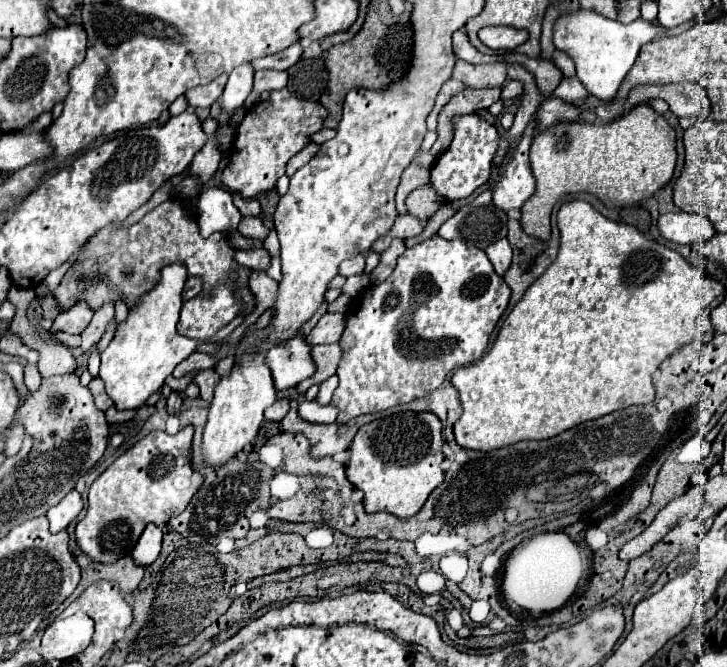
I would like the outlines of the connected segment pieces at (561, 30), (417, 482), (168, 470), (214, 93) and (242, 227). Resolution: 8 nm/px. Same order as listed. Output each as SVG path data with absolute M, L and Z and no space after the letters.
M579 10L575 14L567 14L557 20L553 42L557 50L567 52L569 58L575 62L577 78L585 84L589 94L597 96L599 100L613 100L623 78L635 64L641 46L651 42L655 36L659 36L665 30L667 28L653 26L643 18L637 18L629 24L621 24L619 20L609 20L605 16L599 16L597 12Z
M399 412L359 428L347 460L347 480L363 490L365 512L389 512L397 518L415 516L429 494L443 482L441 422L431 412Z
M185 426L175 436L169 436L167 432L149 432L145 438L141 438L135 446L131 446L125 454L121 454L89 488L89 504L85 516L75 526L75 538L79 548L97 562L117 562L121 556L129 556L145 528L145 524L153 522L157 526L167 524L171 516L177 516L185 510L197 488L201 486L203 478L191 468L191 440L193 440L193 428Z
M221 74L213 82L209 82L205 86L191 88L189 92L185 92L185 98L187 98L189 106L193 106L193 108L207 108L207 106L211 106L221 96L225 82L227 82L227 74Z
M245 216L245 218L241 218L241 224L239 224L237 230L239 230L245 238L259 238L259 240L265 240L267 234L269 234L269 228L265 228L265 226L261 224L261 220L255 218L255 216Z

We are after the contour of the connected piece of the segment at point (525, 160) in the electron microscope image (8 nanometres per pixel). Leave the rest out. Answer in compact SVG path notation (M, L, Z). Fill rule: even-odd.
M531 122L521 136L513 160L505 162L501 168L501 182L493 192L493 202L503 212L519 210L535 190L535 178L529 168L529 146L533 142L533 132L535 122Z

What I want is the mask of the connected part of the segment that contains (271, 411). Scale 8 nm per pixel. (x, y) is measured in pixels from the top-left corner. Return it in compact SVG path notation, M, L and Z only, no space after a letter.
M281 398L281 400L277 400L275 404L271 404L265 410L265 420L269 420L269 422L281 422L283 416L287 414L287 410L289 410L289 400Z

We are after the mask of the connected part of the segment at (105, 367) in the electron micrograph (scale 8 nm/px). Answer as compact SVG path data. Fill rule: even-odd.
M175 262L165 266L157 286L141 296L137 308L129 312L127 320L117 328L111 344L101 354L99 378L105 382L105 390L119 410L139 410L147 398L163 386L173 368L191 352L195 352L199 342L179 336L175 330L185 280L187 270L183 264Z

